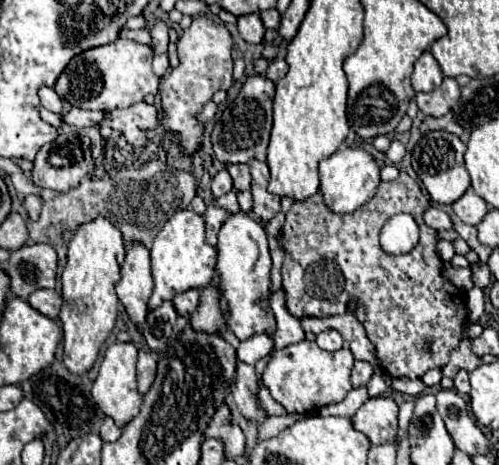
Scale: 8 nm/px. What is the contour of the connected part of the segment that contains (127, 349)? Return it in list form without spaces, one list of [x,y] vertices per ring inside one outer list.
[[[112,342],[104,352],[98,378],[92,386],[94,402],[120,428],[138,414],[142,404],[142,396],[136,392],[136,356],[138,356],[138,350],[132,342]]]

